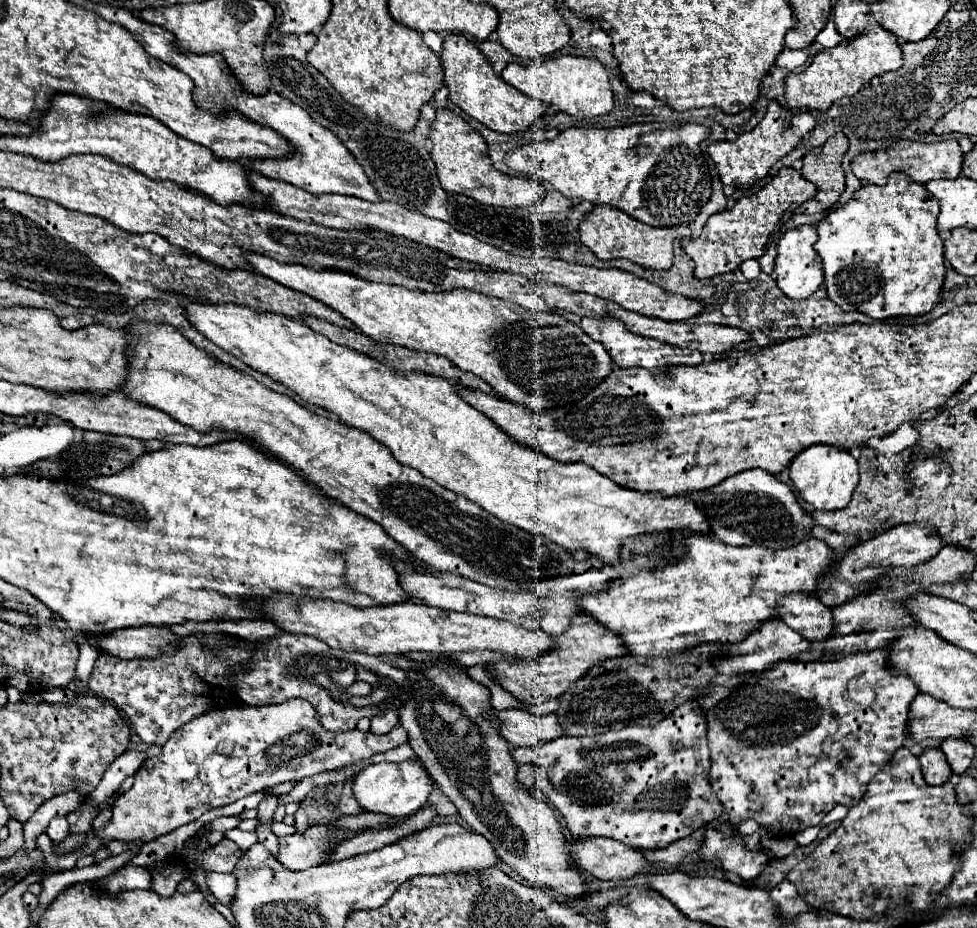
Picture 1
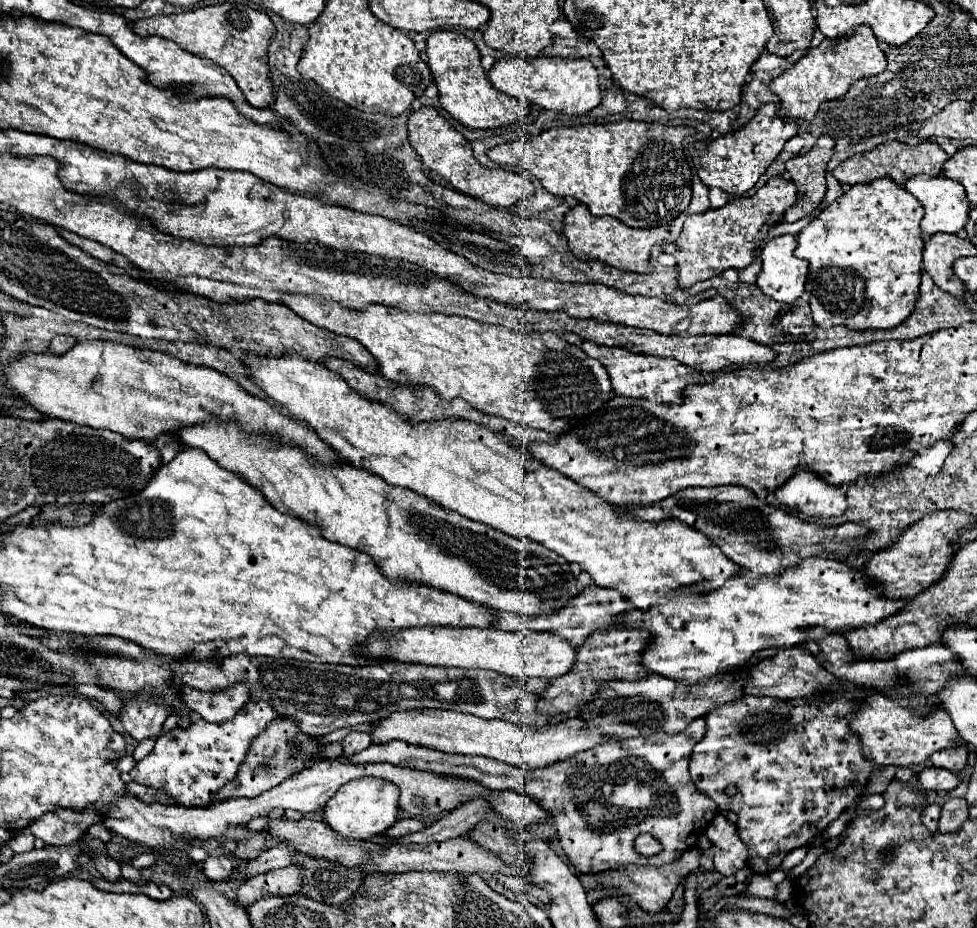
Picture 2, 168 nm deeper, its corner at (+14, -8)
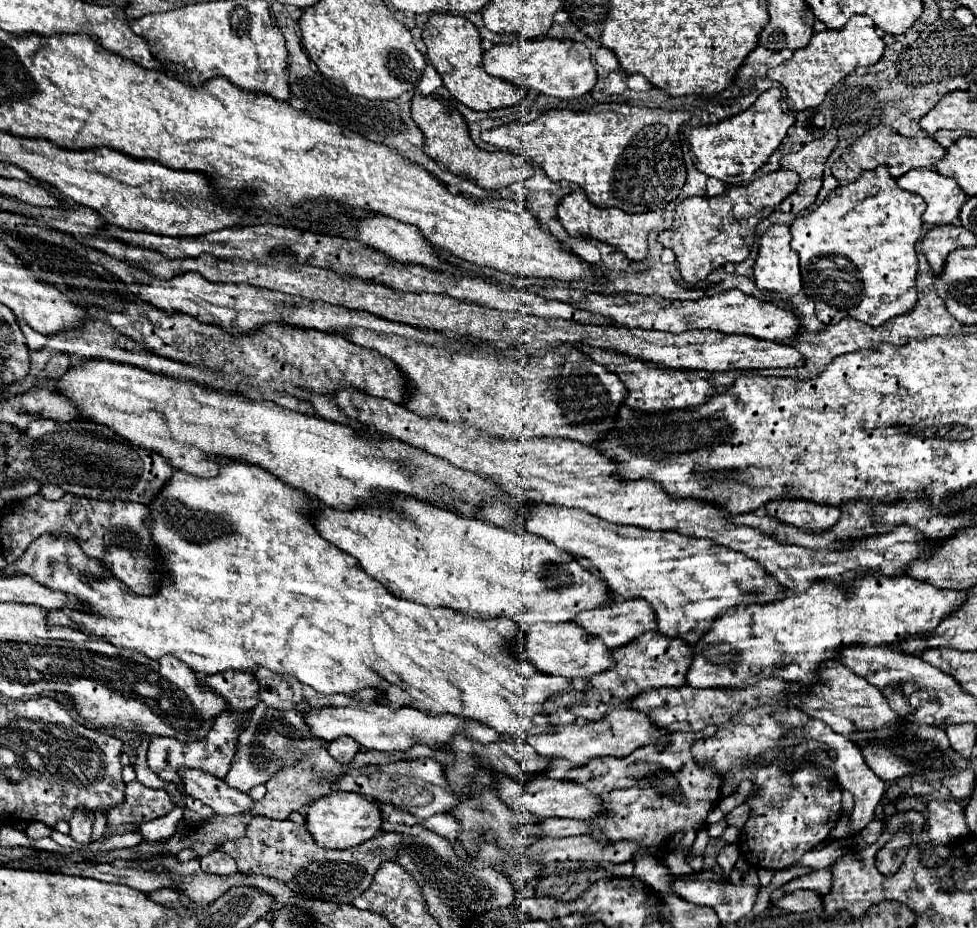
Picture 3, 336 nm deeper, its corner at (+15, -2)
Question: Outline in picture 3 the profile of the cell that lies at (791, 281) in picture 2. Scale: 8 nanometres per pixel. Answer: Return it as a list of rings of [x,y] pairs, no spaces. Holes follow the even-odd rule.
[[[773,225],[769,227],[759,243],[759,257],[755,261],[755,283],[759,289],[777,291],[781,295],[795,295],[801,291],[801,269],[799,269],[799,255],[789,247],[791,233],[787,225]]]

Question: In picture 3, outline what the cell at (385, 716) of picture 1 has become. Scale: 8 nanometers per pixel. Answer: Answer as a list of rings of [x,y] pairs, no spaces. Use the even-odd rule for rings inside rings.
[[[341,737],[341,739],[331,741],[329,747],[327,747],[327,751],[329,751],[329,755],[331,755],[335,761],[339,761],[339,763],[343,763],[343,765],[349,765],[349,763],[353,761],[355,753],[361,751],[361,747],[359,747],[357,741],[353,741],[353,737]]]

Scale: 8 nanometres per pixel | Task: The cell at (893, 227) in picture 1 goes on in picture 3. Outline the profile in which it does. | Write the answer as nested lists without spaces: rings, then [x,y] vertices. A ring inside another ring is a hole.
[[[881,165],[871,171],[863,171],[857,181],[833,189],[827,199],[809,215],[797,217],[791,223],[791,247],[801,259],[801,279],[805,295],[815,303],[815,313],[821,323],[835,325],[843,317],[853,317],[867,325],[881,325],[891,317],[909,313],[917,303],[915,271],[917,253],[915,243],[921,237],[921,215],[925,201],[901,187]]]

